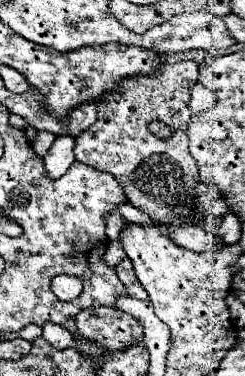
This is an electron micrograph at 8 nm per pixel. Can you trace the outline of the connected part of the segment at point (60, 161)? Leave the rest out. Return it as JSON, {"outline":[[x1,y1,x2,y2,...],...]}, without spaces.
{"outline":[[57,136,57,144,53,144,45,152,45,174,51,180,61,178,69,166,75,162,75,140,71,136]]}

